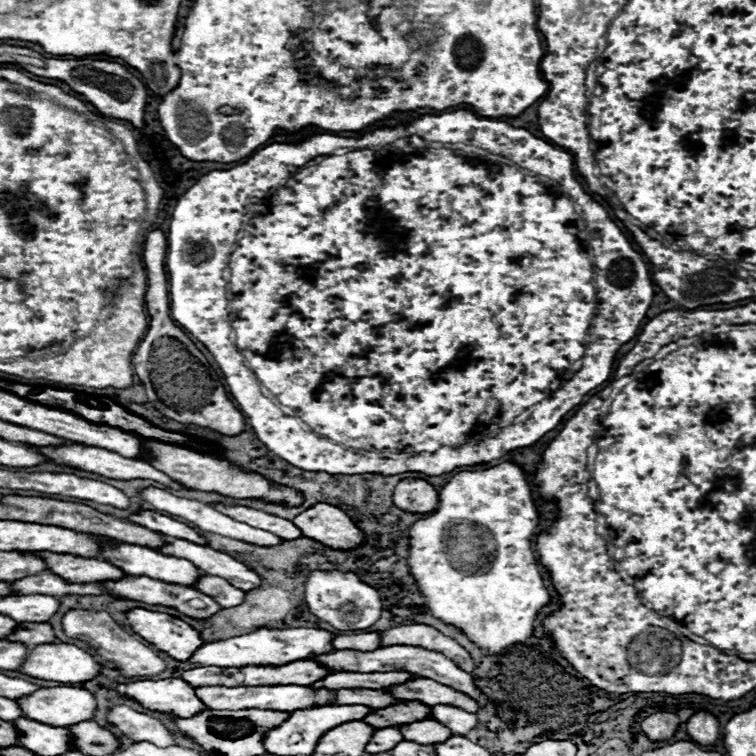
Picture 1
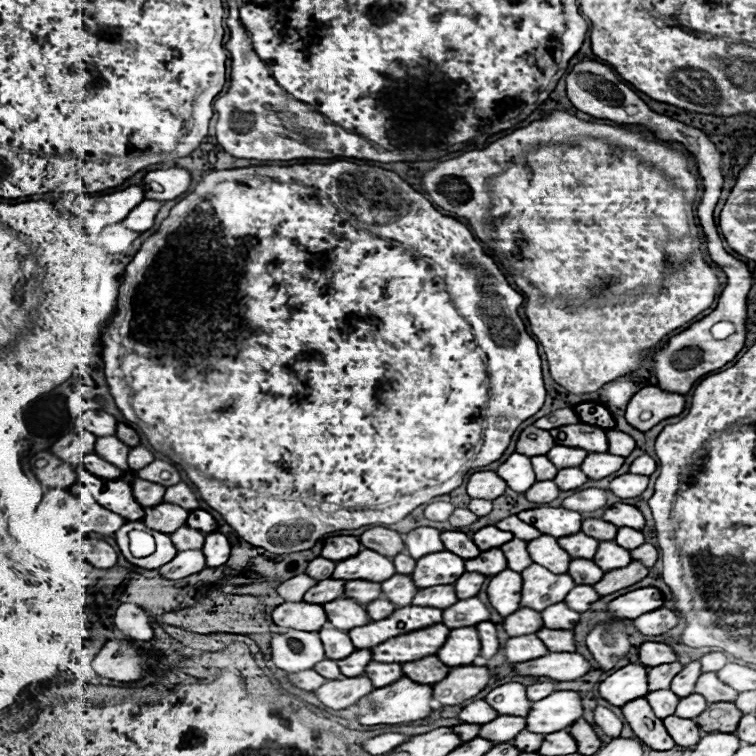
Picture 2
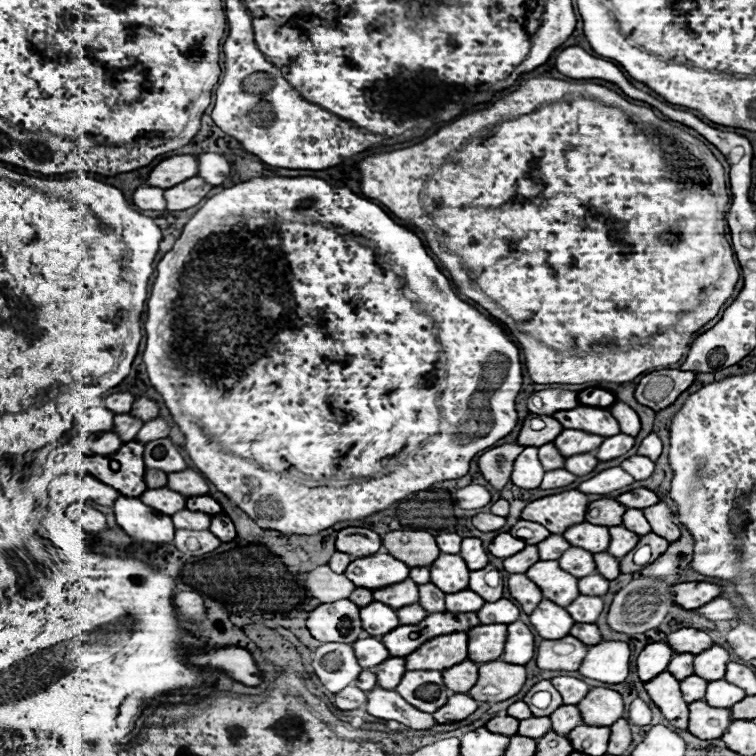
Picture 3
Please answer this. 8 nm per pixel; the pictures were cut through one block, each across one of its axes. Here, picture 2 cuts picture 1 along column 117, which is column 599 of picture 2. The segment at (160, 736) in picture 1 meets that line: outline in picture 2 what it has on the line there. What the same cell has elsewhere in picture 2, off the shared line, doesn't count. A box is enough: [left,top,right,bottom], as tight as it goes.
[594,706,622,736]

